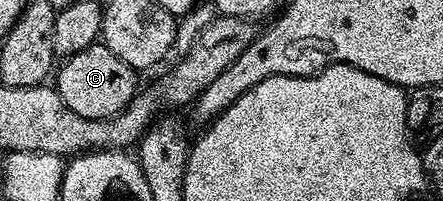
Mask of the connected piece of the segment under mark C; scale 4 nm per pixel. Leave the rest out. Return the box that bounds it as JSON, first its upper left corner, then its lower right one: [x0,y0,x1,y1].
[56,41,139,119]

